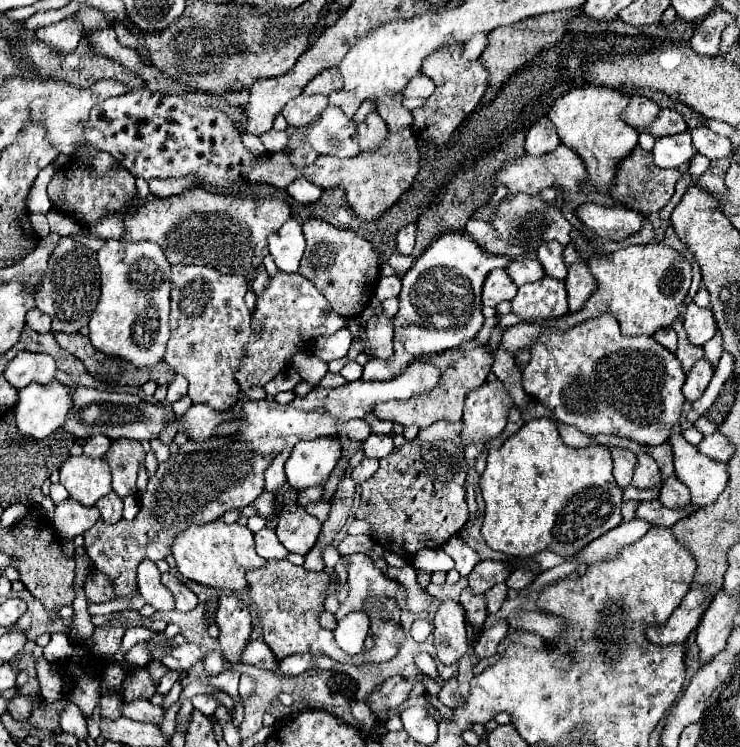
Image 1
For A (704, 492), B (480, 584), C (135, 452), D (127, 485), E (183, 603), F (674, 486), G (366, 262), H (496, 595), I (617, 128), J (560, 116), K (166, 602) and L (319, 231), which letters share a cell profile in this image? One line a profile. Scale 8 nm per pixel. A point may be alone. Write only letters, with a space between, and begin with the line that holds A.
A
B
C D
E
F
G L
H
I J
K

